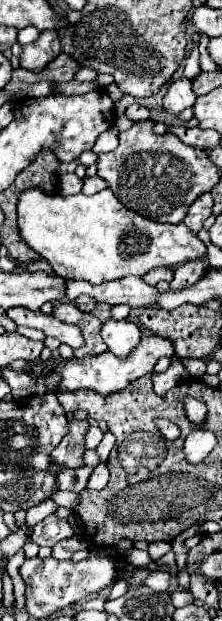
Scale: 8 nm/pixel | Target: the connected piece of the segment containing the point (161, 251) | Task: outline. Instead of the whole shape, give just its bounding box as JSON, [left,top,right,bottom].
[16,187,206,285]

